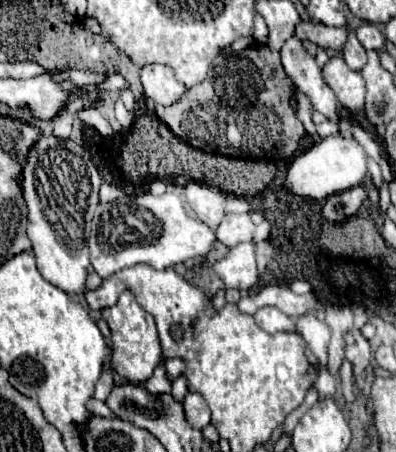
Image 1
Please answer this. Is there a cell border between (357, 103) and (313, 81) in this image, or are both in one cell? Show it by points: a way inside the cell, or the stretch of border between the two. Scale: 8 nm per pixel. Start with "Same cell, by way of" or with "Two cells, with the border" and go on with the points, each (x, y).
Two cells, with the border (322, 67), (323, 78), (333, 91), (333, 94), (335, 94), (335, 98), (340, 102), (341, 108)

